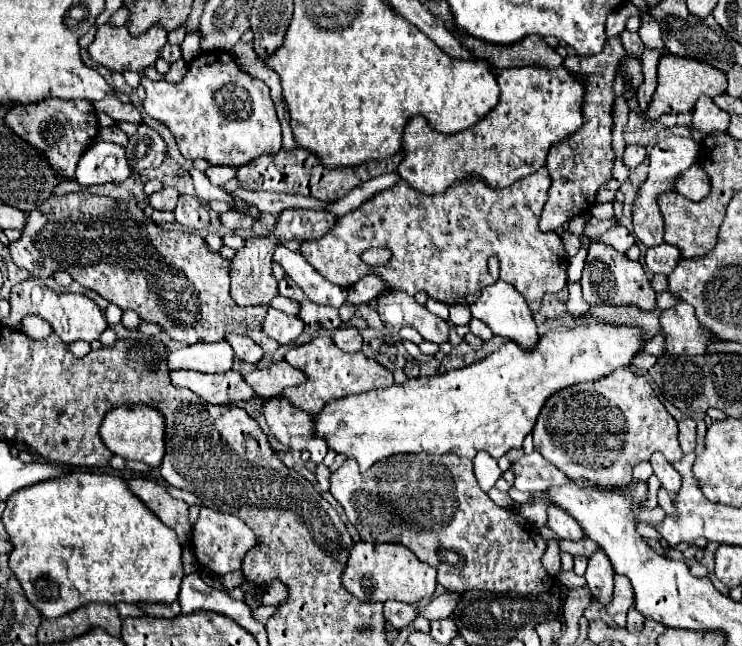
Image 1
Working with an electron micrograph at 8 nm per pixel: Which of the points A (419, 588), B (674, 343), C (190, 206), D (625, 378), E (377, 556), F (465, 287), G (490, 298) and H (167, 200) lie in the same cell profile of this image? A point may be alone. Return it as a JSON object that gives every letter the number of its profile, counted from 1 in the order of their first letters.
{"A":1,"B":2,"C":3,"D":4,"E":1,"F":5,"G":6,"H":7}

